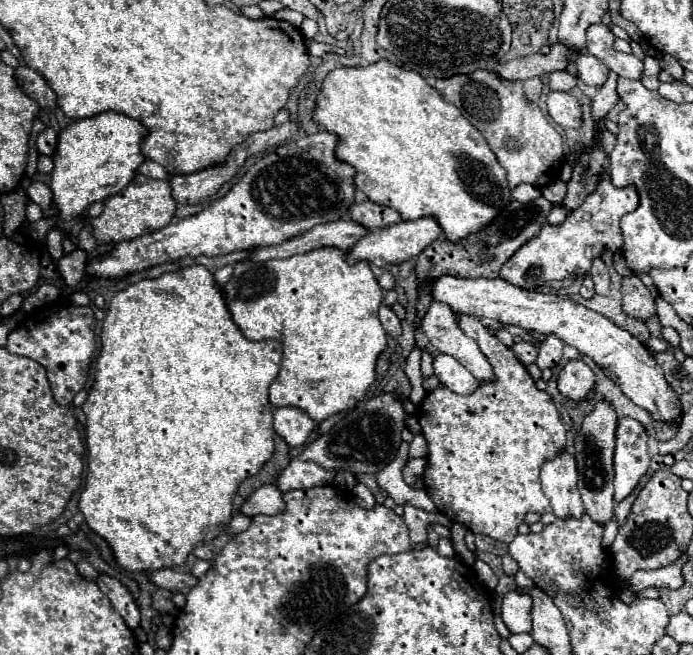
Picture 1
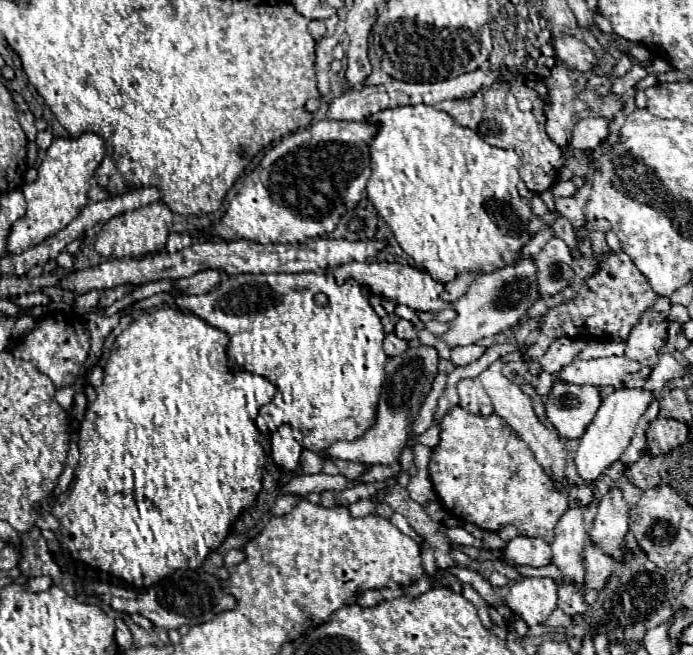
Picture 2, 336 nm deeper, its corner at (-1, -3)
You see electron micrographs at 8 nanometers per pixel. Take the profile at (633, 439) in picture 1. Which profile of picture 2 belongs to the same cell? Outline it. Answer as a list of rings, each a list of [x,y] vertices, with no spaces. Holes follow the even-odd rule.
[[[611,490],[599,502],[599,512],[595,516],[593,528],[589,532],[591,542],[603,548],[607,556],[617,556],[625,544],[625,534],[629,526],[629,506],[623,500],[621,490]]]

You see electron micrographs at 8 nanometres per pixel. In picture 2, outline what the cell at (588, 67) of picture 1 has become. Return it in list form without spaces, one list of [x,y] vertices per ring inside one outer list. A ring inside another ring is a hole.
[[[557,36],[553,38],[551,44],[555,48],[557,60],[567,64],[567,68],[571,70],[585,72],[597,64],[593,50],[583,40],[577,40],[575,36]]]

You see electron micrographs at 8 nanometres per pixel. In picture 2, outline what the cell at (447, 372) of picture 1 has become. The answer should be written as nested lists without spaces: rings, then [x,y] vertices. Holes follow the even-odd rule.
[[[459,380],[457,390],[459,390],[459,400],[461,400],[459,406],[465,408],[467,412],[479,414],[479,416],[491,416],[493,414],[491,398],[485,394],[479,380]]]

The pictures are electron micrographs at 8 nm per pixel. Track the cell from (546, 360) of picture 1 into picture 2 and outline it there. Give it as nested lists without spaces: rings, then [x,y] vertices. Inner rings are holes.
[[[557,338],[549,350],[539,358],[539,364],[545,372],[557,374],[561,368],[571,364],[577,358],[577,352],[585,348],[585,342],[579,338]]]

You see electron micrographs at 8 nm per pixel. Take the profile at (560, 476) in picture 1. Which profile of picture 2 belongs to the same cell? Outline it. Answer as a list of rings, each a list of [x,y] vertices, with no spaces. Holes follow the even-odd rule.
[[[579,506],[569,508],[555,526],[555,540],[551,544],[553,564],[561,572],[561,582],[577,584],[583,588],[583,546],[587,530],[583,524],[583,510]]]

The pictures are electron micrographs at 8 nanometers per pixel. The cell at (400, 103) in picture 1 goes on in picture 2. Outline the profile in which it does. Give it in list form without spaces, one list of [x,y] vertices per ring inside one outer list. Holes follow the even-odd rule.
[[[425,104],[383,110],[371,116],[369,122],[379,122],[379,132],[369,144],[369,200],[393,232],[399,246],[421,270],[427,270],[433,280],[447,284],[455,280],[457,274],[487,274],[521,260],[521,248],[531,240],[527,224],[533,212],[529,200],[519,198],[517,192],[517,170],[521,166],[521,158],[513,150],[487,144],[473,130],[455,124],[447,112]]]

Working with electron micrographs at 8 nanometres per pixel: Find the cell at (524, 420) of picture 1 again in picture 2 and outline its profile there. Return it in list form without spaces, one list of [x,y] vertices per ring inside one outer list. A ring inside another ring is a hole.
[[[461,406],[451,408],[441,422],[441,442],[431,454],[429,478],[441,498],[443,508],[461,522],[473,522],[483,530],[497,532],[501,526],[515,526],[521,536],[541,538],[551,544],[553,528],[559,516],[569,508],[565,494],[553,488],[553,480],[543,472],[529,446],[513,432],[513,428],[497,414],[475,416]]]

